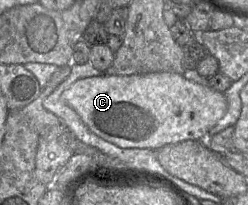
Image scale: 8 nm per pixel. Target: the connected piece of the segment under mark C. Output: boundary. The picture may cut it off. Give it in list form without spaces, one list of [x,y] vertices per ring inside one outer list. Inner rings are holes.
[[[154,72],[148,74],[137,74],[129,76],[107,75],[102,73],[99,76],[81,78],[71,84],[61,94],[62,101],[71,107],[83,121],[83,123],[97,136],[122,148],[138,148],[158,150],[161,147],[186,140],[205,140],[208,132],[225,115],[227,111],[227,99],[224,92],[212,89],[208,84],[200,84],[190,81],[183,74],[174,72]]]

